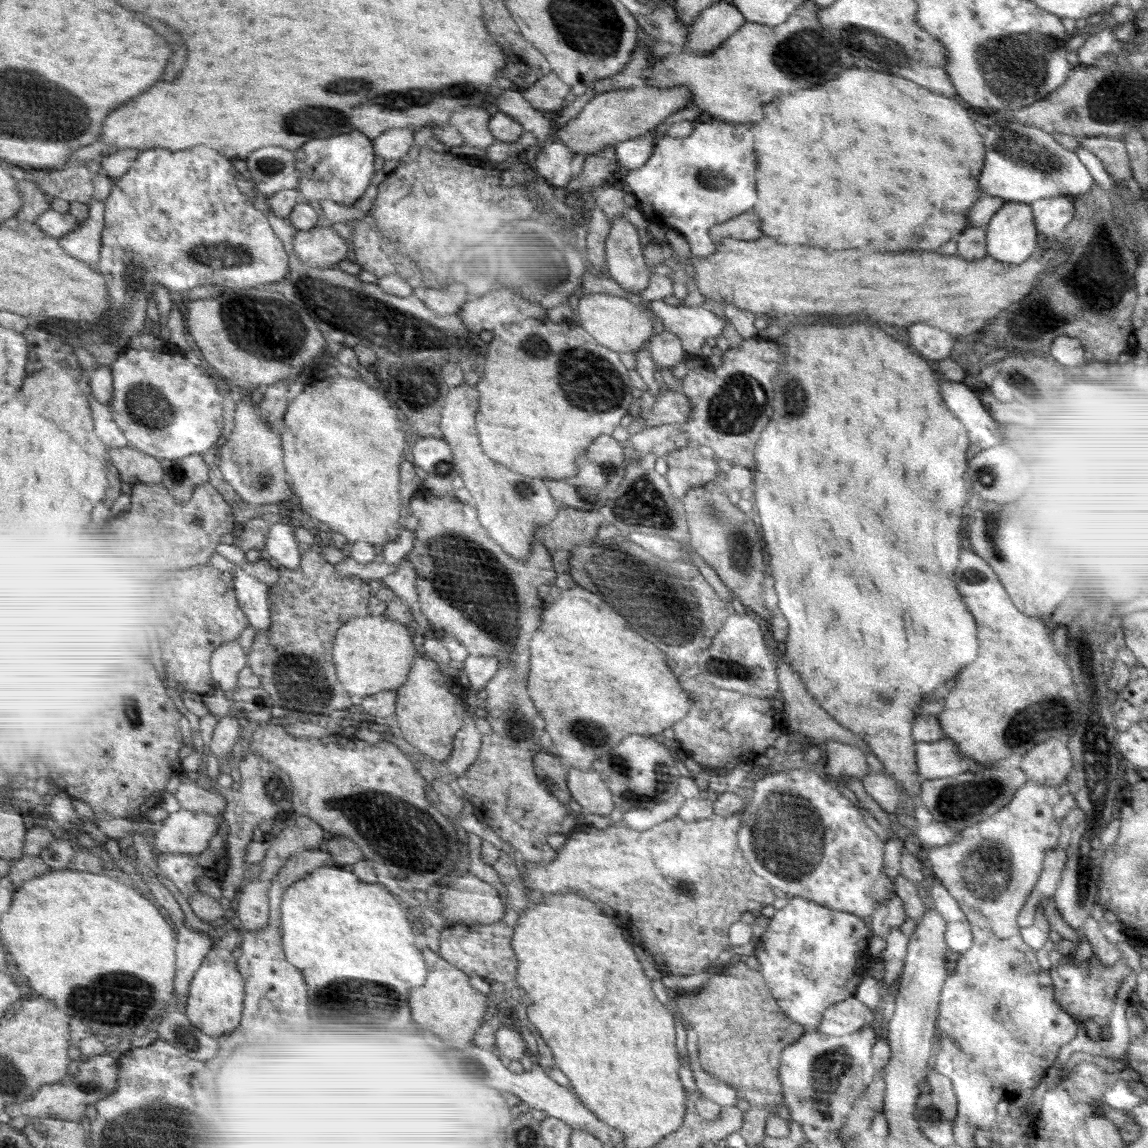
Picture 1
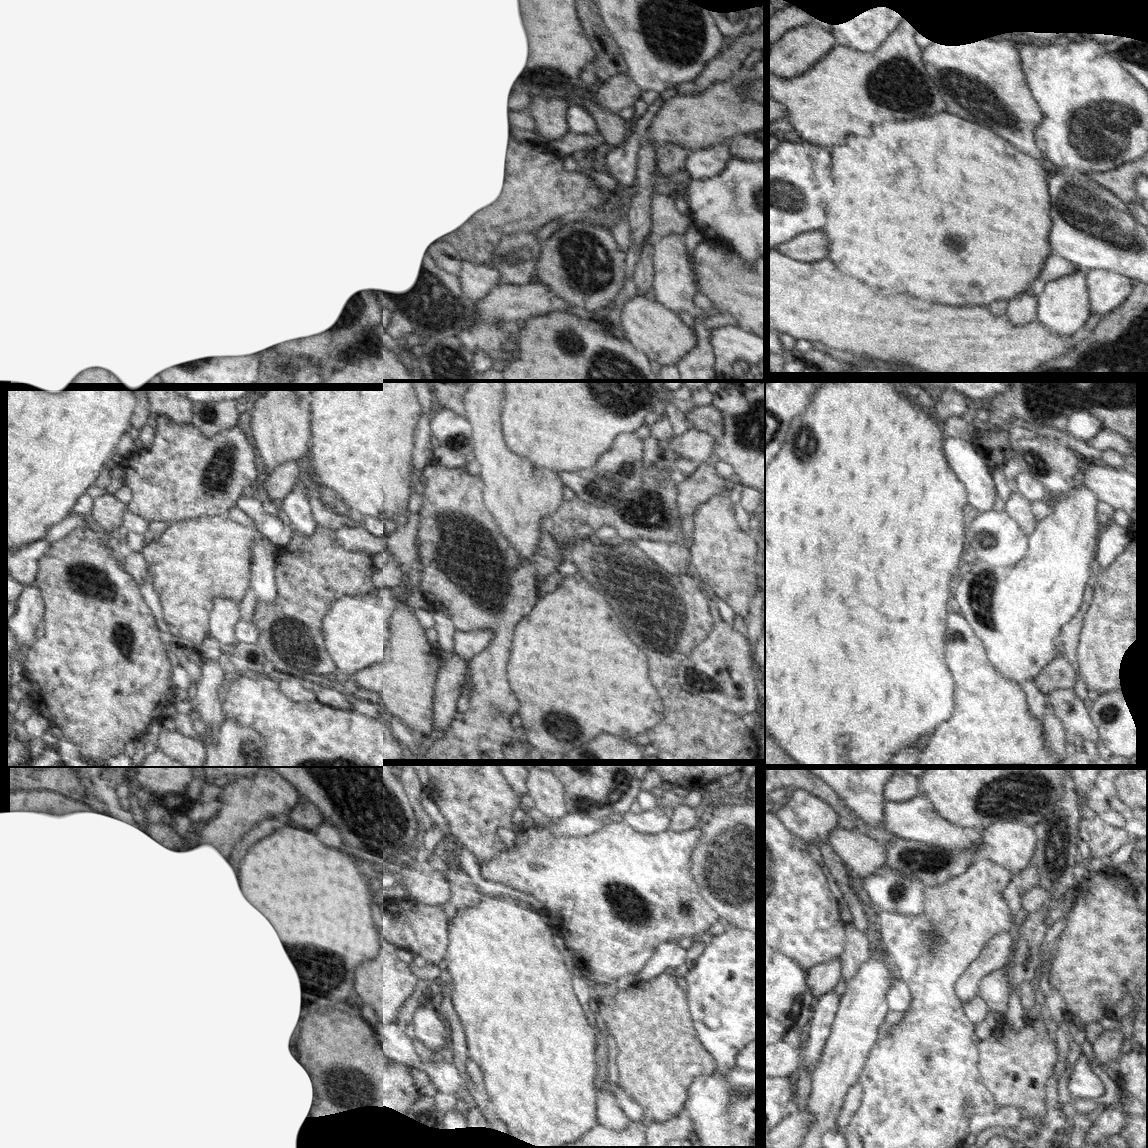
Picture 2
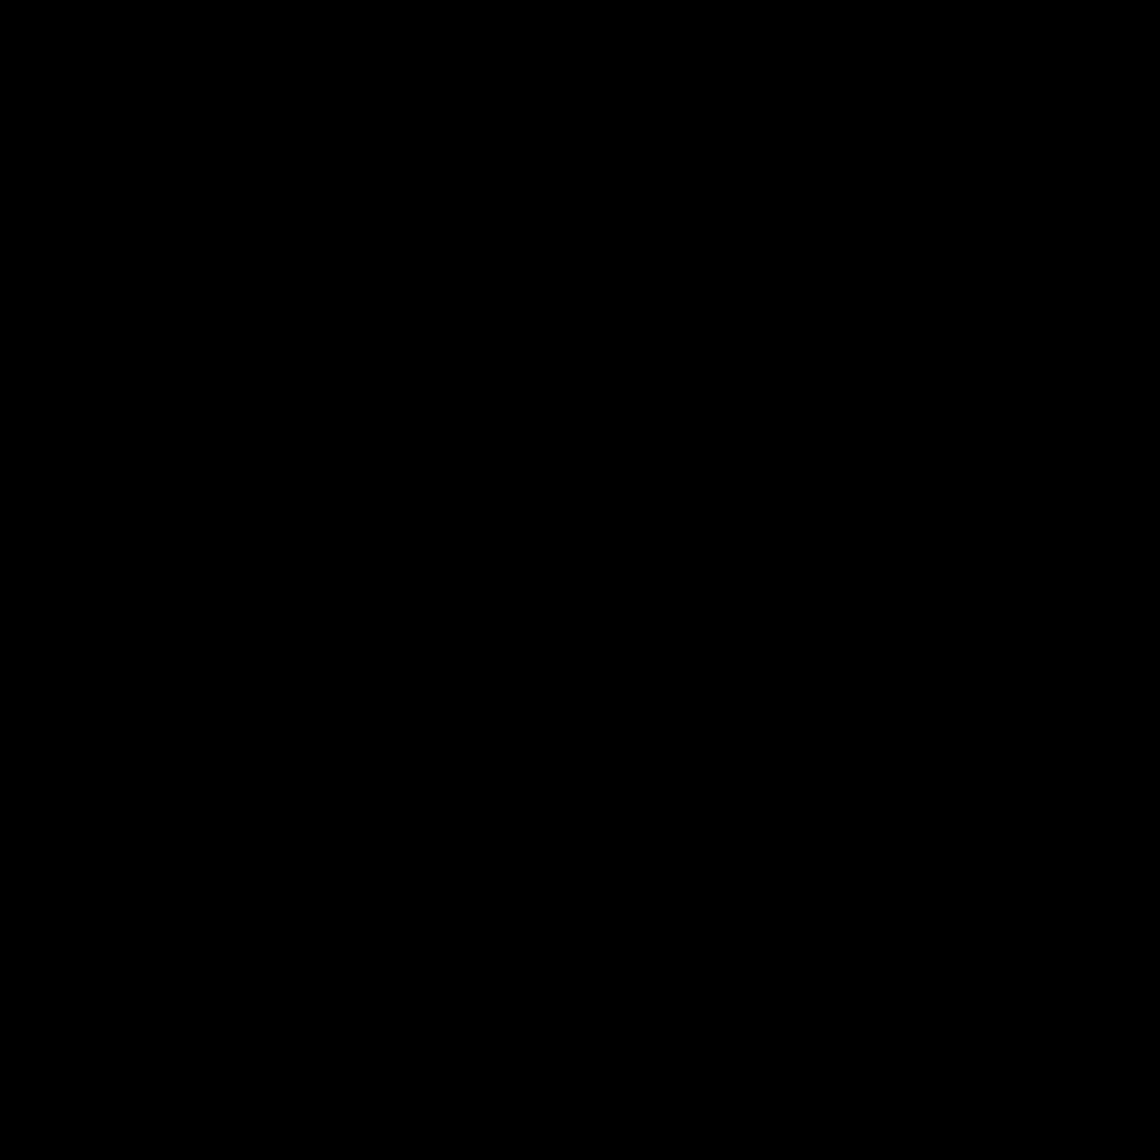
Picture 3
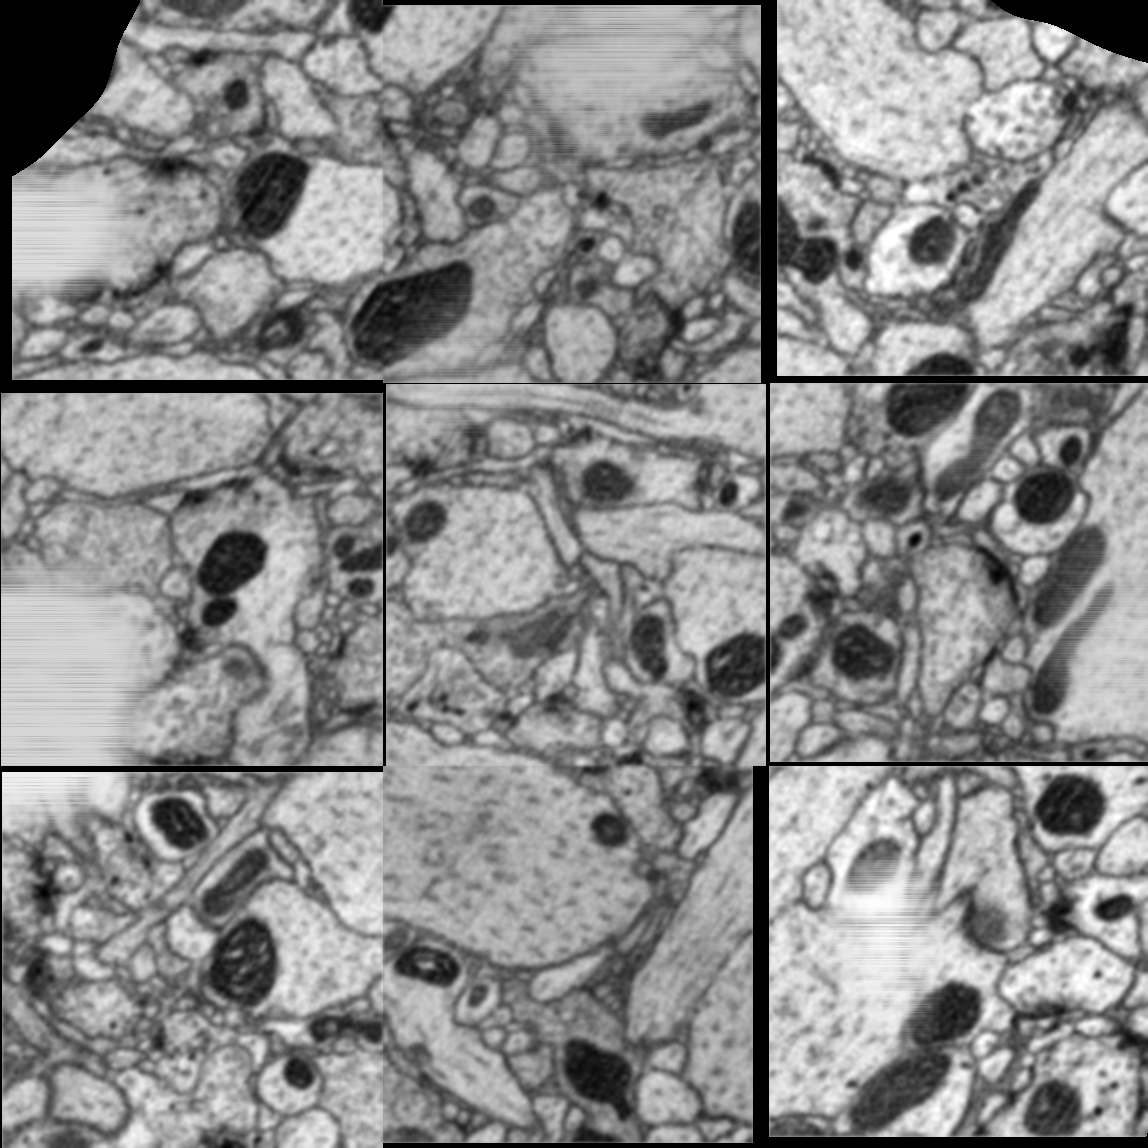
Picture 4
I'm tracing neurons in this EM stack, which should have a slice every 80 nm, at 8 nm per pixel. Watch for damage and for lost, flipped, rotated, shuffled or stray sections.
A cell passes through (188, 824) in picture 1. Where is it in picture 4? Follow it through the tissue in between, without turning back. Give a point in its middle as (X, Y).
(482, 132)

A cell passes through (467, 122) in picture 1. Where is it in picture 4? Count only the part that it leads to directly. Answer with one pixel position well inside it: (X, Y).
(999, 678)

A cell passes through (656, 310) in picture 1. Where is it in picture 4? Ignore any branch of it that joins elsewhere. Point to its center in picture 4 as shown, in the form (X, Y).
(698, 834)

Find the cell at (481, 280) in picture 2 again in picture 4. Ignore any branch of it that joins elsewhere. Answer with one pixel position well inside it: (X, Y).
(878, 536)

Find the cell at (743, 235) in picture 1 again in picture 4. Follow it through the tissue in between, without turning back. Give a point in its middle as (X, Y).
(815, 882)

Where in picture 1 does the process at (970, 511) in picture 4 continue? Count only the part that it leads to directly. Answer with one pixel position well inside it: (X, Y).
(321, 247)

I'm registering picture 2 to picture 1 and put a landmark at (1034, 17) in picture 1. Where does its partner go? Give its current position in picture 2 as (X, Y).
(1121, 86)

